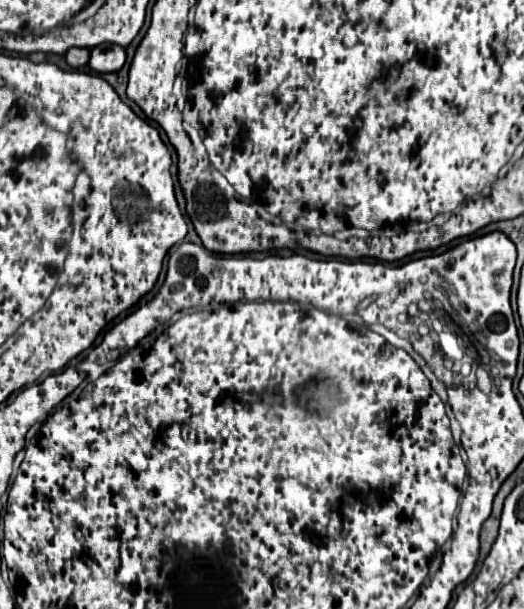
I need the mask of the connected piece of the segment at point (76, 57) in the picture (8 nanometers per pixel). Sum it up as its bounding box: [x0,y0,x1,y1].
[65,47,91,67]

